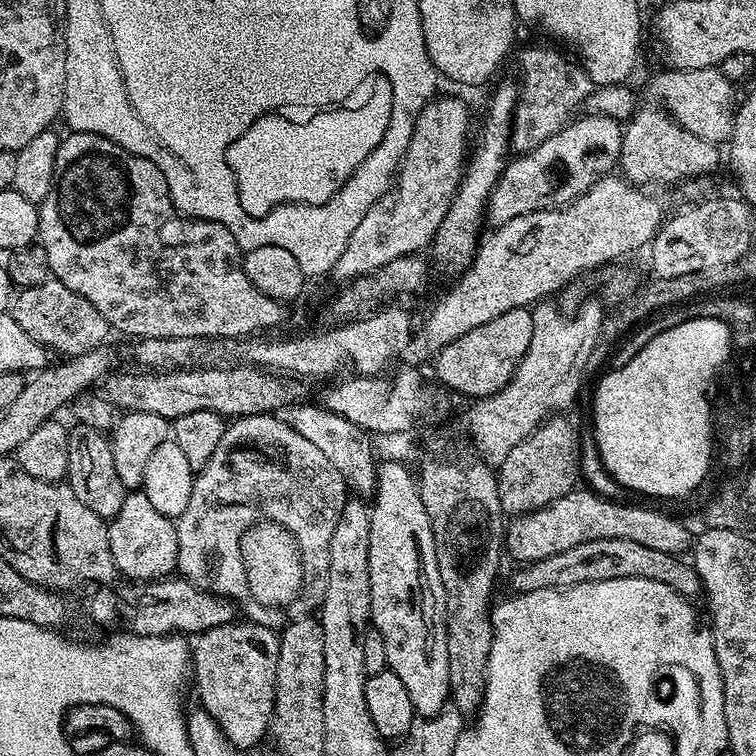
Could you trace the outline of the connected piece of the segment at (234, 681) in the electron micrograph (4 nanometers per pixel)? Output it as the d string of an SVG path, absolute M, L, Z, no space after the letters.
M240 623L214 626L210 630L199 633L195 637L196 644L194 640L190 660L194 665L194 684L196 680L196 692L200 695L201 702L199 705L203 711L210 714L210 718L218 722L222 734L226 734L226 738L233 746L247 750L247 748L254 747L263 736L267 737L270 732L280 637L271 627L263 624Z

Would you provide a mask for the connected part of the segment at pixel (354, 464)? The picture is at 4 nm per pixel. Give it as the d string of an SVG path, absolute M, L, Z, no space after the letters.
M296 402L289 407L279 409L280 419L285 420L294 430L298 430L298 434L302 434L306 442L314 442L314 446L318 446L318 450L322 450L322 454L330 458L330 462L342 474L345 485L351 491L352 488L356 491L353 493L364 498L371 497L376 491L378 467L378 459L376 460L375 454L372 453L373 437L364 429L354 426L354 422L346 422L346 418L334 414L326 407L300 403Z

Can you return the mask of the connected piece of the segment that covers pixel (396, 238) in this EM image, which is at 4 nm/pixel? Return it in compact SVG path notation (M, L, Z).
M440 96L421 107L410 146L397 171L396 182L402 190L396 204L378 204L366 212L331 270L333 278L351 282L384 268L398 257L415 255L431 245L463 176L469 122L467 106L456 98Z

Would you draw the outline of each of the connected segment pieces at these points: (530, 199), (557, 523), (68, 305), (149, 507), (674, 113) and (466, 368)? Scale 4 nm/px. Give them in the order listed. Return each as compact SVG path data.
M584 114L542 142L542 146L509 159L488 199L487 223L505 224L515 216L571 204L617 167L623 137L621 121Z
M573 490L557 501L550 502L536 512L515 517L506 528L506 552L518 562L531 562L550 558L550 554L562 554L582 542L598 538L626 538L630 542L642 542L650 550L662 550L673 554L689 551L690 536L680 520L659 512L656 508L639 508L636 504L619 504L616 500L603 500L592 492Z
M50 279L42 282L42 286L23 289L15 297L10 308L10 315L39 344L53 353L61 352L61 357L81 356L90 350L101 347L110 335L106 318L98 314L98 310L86 298L71 292L61 280Z
M132 490L122 502L122 510L107 521L110 554L114 554L116 571L132 582L163 580L177 571L178 534L173 517L161 514L146 498L143 490Z
M719 67L698 70L672 68L667 71L652 80L652 92L658 99L664 100L660 101L664 111L690 130L690 134L698 134L698 138L706 138L706 142L711 144L723 145L732 135L734 85L720 73Z
M515 308L494 318L494 322L486 322L486 326L474 326L474 330L450 342L435 357L435 379L453 393L461 392L471 398L483 398L501 392L516 373L533 334L534 318L528 308Z

